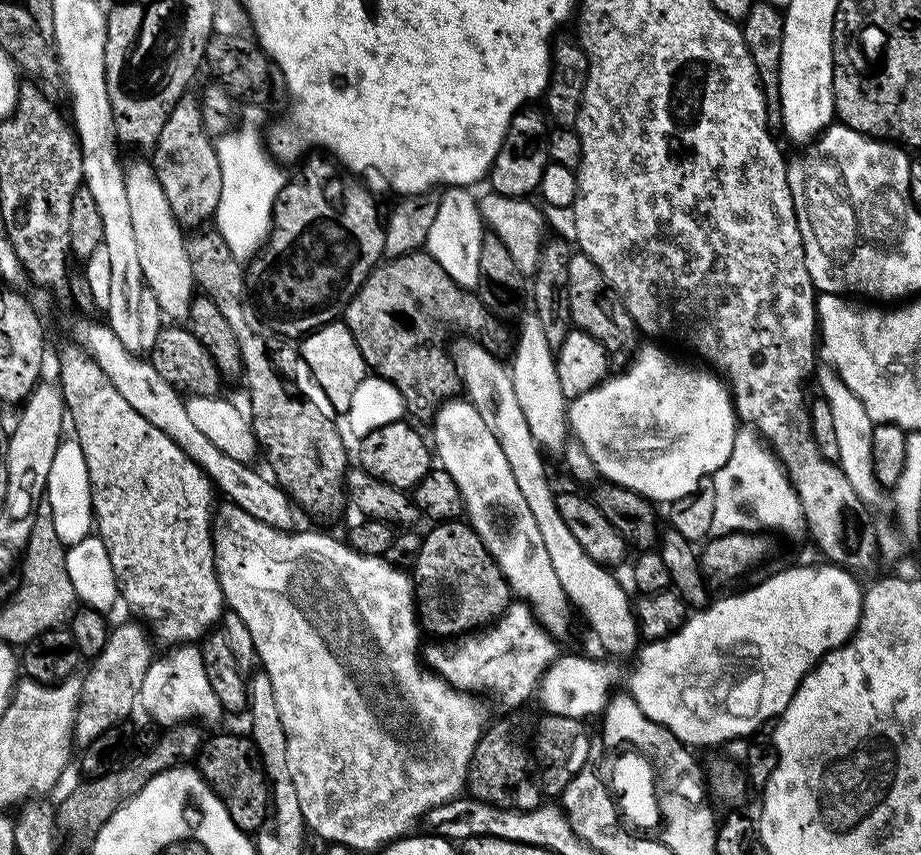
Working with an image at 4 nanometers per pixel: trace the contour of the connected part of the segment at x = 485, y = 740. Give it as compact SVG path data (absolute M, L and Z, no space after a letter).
M500 720L494 724L485 731L472 755L468 767L467 795L471 799L492 804L495 808L516 808L519 812L541 807L540 788L528 769L528 752L523 742L516 737L510 721Z

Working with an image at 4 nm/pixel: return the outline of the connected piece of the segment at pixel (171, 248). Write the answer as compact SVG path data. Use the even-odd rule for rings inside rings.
M149 161L132 162L125 167L125 186L136 239L138 260L145 287L155 294L160 311L176 322L187 319L189 306L195 293L193 266L185 248L185 233L173 218L165 192L156 181L155 172Z

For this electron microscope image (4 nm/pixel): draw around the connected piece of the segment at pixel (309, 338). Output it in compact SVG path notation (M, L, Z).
M333 322L322 325L316 331L307 333L299 341L298 349L307 375L315 381L319 395L328 399L327 407L333 413L347 414L354 398L354 390L358 390L366 375L366 365L358 350L358 342L354 342L354 334L347 324Z

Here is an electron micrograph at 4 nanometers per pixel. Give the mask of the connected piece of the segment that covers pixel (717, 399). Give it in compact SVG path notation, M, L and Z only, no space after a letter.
M648 344L645 348L637 350L636 357L632 360L632 365L625 372L620 372L617 376L615 374L609 375L607 378L599 381L595 386L590 387L592 389L589 392L582 393L576 401L573 399L567 405L569 429L574 433L575 439L579 441L580 446L584 448L586 454L590 456L591 461L594 462L599 475L607 483L616 484L618 487L629 488L630 491L636 492L651 502L658 502L658 500L671 502L693 492L700 485L701 480L726 465L726 460L730 458L730 452L734 447L734 440L738 431L736 405L732 403L732 394L729 385L715 371L709 370L707 367L704 368L695 368L692 364L683 364L682 361L675 360L670 353L663 352L662 349Z

